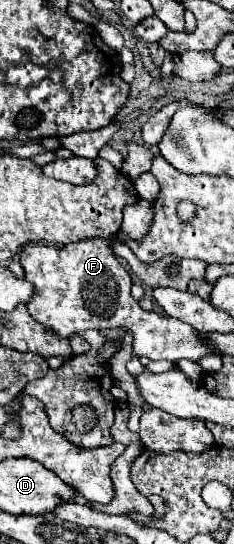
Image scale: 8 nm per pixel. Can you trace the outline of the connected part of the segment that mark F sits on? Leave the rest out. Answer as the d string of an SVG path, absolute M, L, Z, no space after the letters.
M137 200L131 206L125 206L123 210L123 220L117 236L108 238L87 238L87 240L79 240L73 244L65 244L61 246L47 246L47 244L31 244L27 248L23 248L23 252L19 254L19 262L25 270L25 280L29 280L35 290L37 290L37 298L33 298L33 302L29 302L29 314L49 326L51 330L55 330L61 338L71 338L75 332L79 330L105 330L105 328L125 328L135 336L135 356L143 356L149 360L179 360L179 358L189 358L189 360L199 360L203 356L207 356L211 352L209 346L205 346L201 334L197 330L193 330L189 324L185 322L177 322L175 318L169 316L159 316L155 312L145 312L141 310L141 306L137 304L137 300L133 300L131 296L131 274L129 270L117 260L111 243L122 242L124 238L135 241L142 240L143 236L149 232L149 226L153 222L153 204L147 200Z

